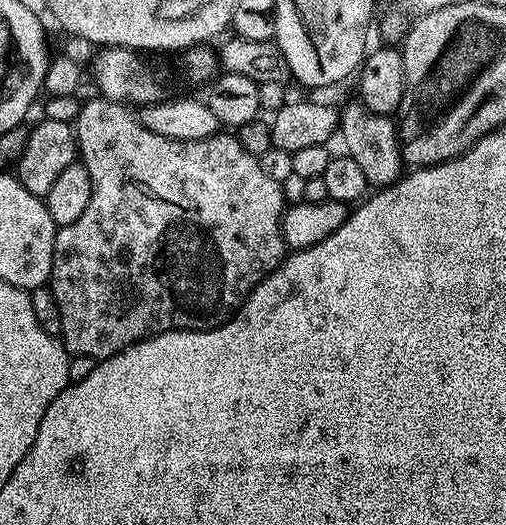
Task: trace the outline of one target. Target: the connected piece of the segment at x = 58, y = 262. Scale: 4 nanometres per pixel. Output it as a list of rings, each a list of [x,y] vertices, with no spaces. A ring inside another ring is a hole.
[[[94,95],[91,101],[86,99],[81,102],[79,115],[73,122],[80,164],[88,171],[88,179],[92,179],[92,199],[88,199],[88,207],[84,207],[84,215],[80,215],[76,223],[68,223],[55,232],[48,284],[52,295],[56,295],[56,307],[60,307],[60,340],[66,346],[67,353],[76,357],[111,357],[121,349],[127,349],[137,341],[154,337],[158,333],[167,333],[173,329],[213,329],[220,326],[246,300],[246,296],[282,264],[288,253],[286,241],[282,238],[282,215],[288,205],[288,200],[282,194],[283,182],[264,175],[264,167],[260,167],[258,158],[248,155],[248,151],[240,147],[237,136],[230,134],[229,137],[226,134],[229,132],[220,131],[215,137],[199,141],[164,139],[164,135],[156,135],[156,131],[144,128],[137,116],[126,117],[126,109],[123,102]]]

